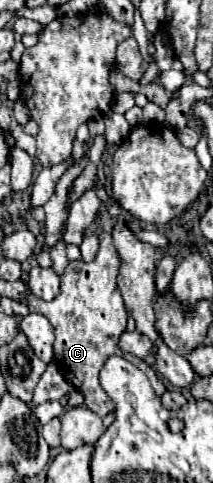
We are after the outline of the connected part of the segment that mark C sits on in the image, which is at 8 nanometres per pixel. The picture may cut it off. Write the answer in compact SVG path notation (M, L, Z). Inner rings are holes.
M103 232L99 236L99 252L93 262L85 264L83 260L69 262L65 268L65 274L61 276L61 292L51 302L45 302L33 294L27 296L27 306L31 312L43 314L55 332L55 360L61 374L67 382L71 382L79 392L85 396L85 406L93 410L99 416L105 416L113 412L113 402L107 396L103 388L99 388L99 370L107 362L109 356L121 356L135 364L141 372L147 372L147 378L151 380L151 386L157 396L165 392L165 386L161 378L137 356L121 352L117 346L117 338L125 332L127 324L127 310L121 298L121 292L117 288L117 274L119 274L119 256L113 246L111 250L111 234Z

